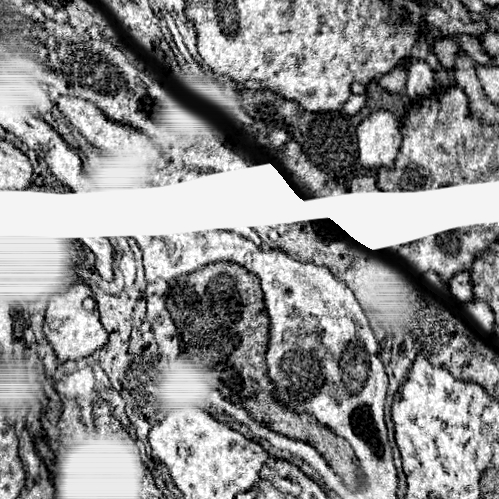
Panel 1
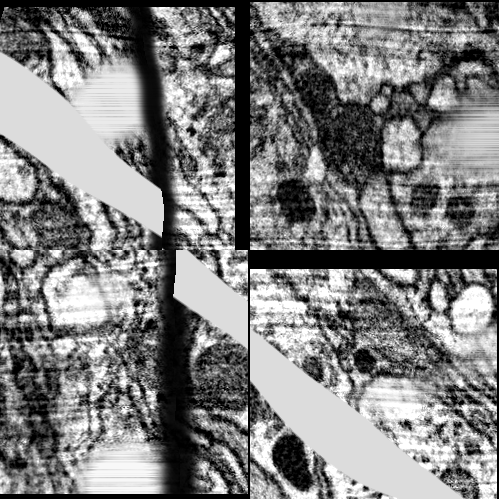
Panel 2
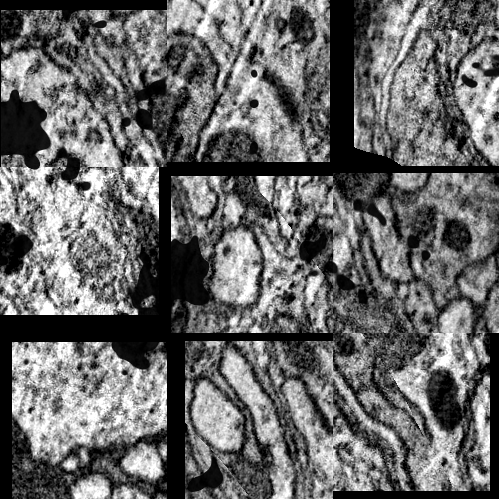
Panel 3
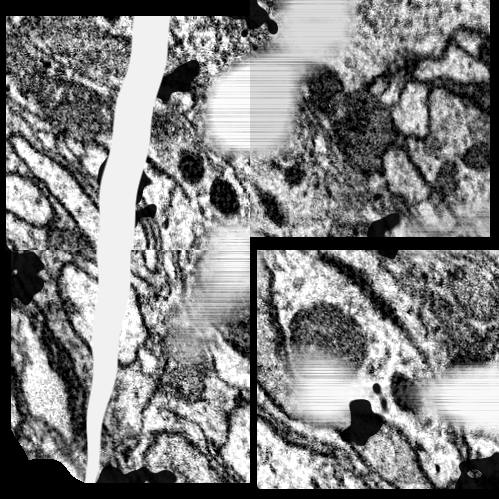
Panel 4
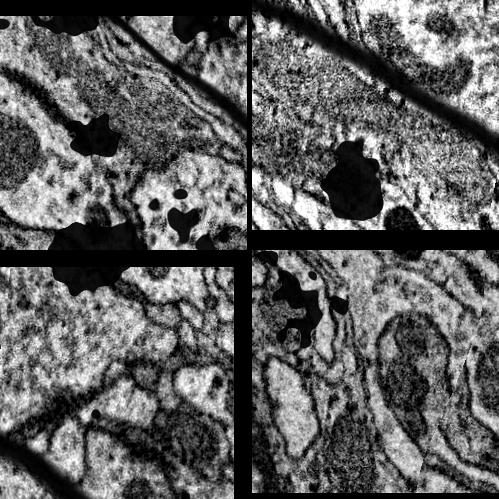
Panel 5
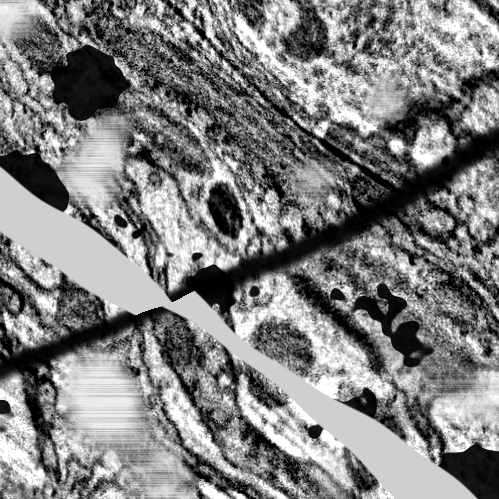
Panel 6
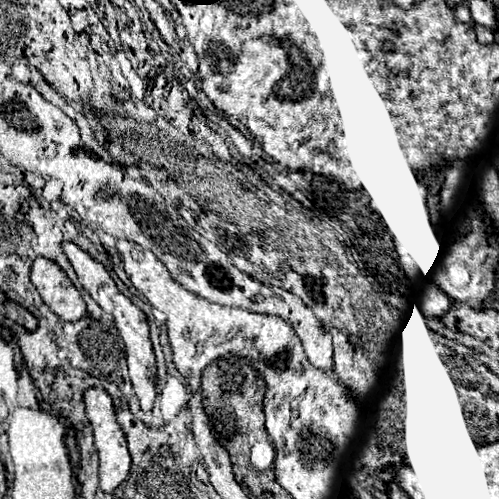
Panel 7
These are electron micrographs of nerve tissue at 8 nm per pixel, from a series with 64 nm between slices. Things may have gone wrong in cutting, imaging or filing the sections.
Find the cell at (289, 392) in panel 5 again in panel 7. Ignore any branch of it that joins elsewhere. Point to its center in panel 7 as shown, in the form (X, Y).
(114, 462)

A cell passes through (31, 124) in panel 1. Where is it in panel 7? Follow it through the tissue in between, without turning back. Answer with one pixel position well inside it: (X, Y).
(93, 276)

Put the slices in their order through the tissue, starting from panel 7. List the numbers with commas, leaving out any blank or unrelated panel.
7, 6, 5, 4, 3, 2, 1

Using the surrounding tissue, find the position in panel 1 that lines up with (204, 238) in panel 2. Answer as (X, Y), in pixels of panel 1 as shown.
(255, 263)

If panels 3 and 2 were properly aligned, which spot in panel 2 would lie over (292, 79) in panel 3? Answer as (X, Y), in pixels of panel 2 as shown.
(295, 278)

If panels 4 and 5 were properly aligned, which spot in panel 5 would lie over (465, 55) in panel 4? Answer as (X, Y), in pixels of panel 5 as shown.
(124, 383)

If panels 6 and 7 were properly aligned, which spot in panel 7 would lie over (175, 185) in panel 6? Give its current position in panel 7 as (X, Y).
(157, 260)

